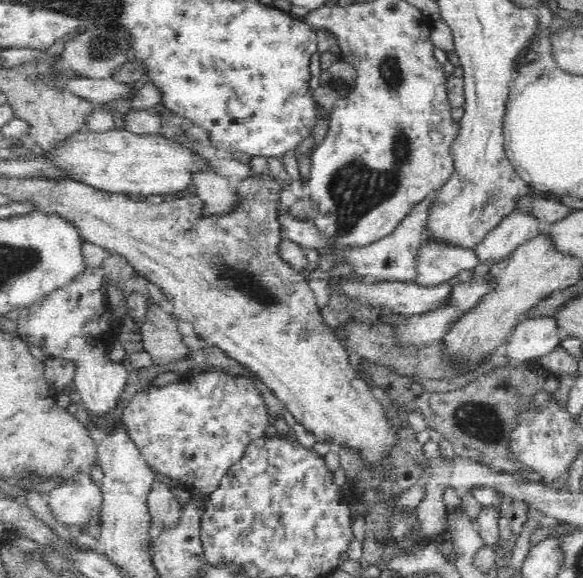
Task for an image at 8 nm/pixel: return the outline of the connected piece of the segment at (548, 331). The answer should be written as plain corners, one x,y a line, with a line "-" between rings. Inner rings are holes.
556,316
524,317
514,326
509,337
508,364
535,364
537,358
559,347
567,335
565,329
559,327

